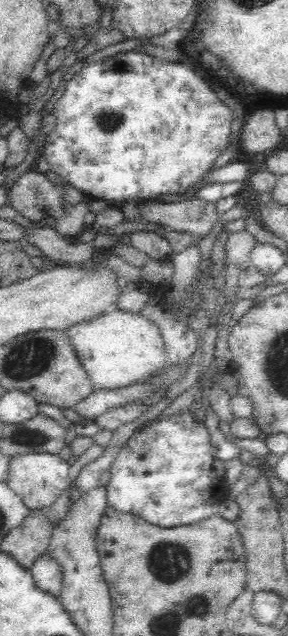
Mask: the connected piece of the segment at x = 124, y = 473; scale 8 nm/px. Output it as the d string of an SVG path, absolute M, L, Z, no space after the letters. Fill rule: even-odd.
M190 410L180 415L156 419L154 423L148 423L146 429L134 432L122 447L122 451L118 453L114 464L110 466L111 476L106 484L107 501L110 506L122 513L134 514L163 528L190 525L208 519L220 512L226 493L224 479L219 478L213 471L214 459L214 449L208 429L203 421L196 423L192 419Z

